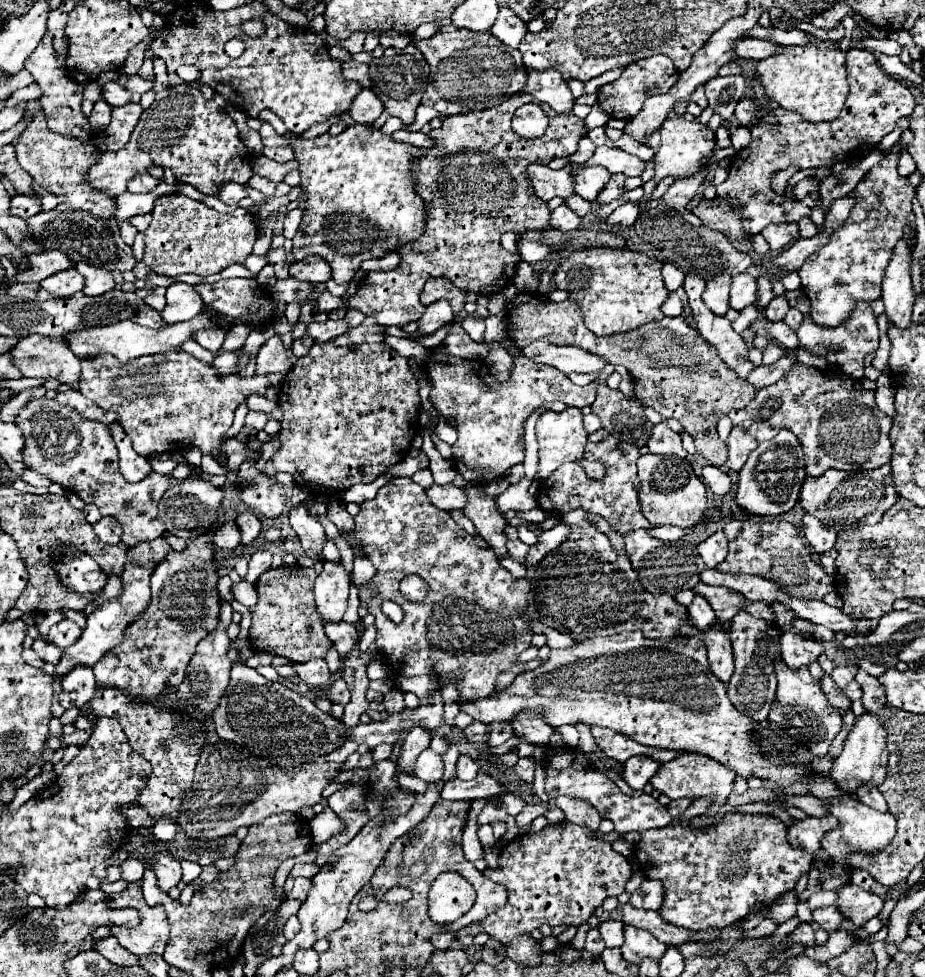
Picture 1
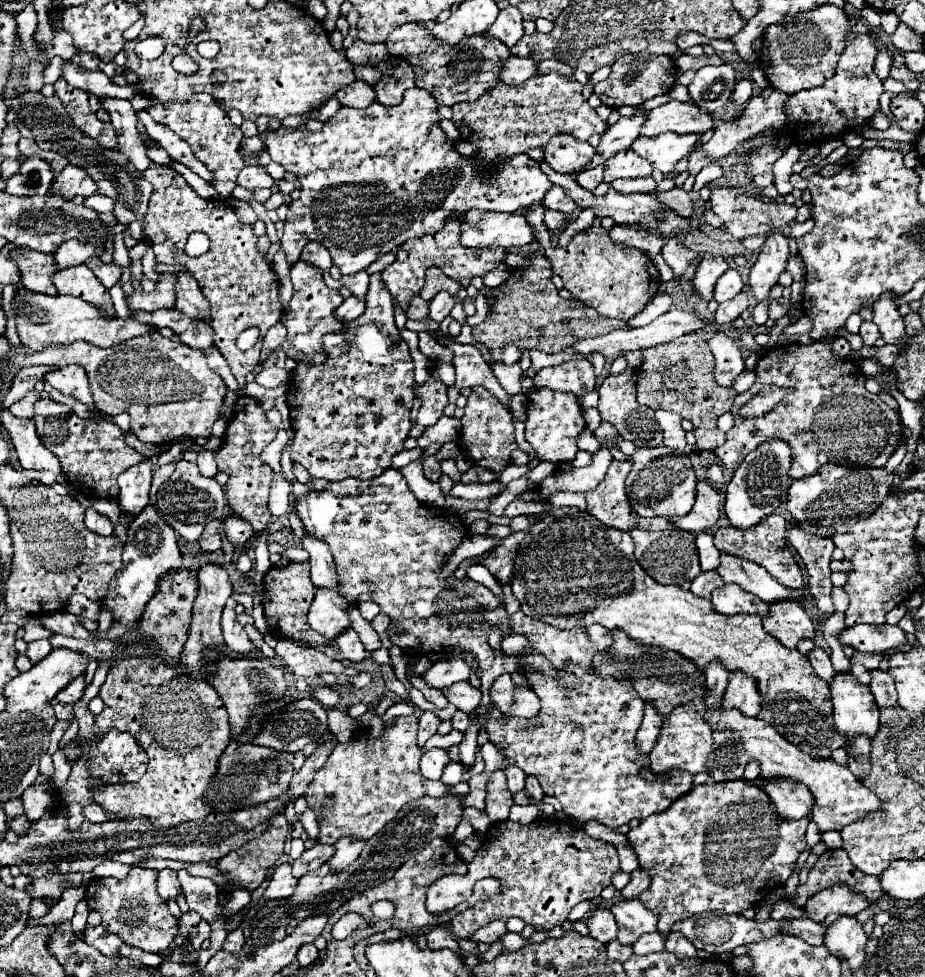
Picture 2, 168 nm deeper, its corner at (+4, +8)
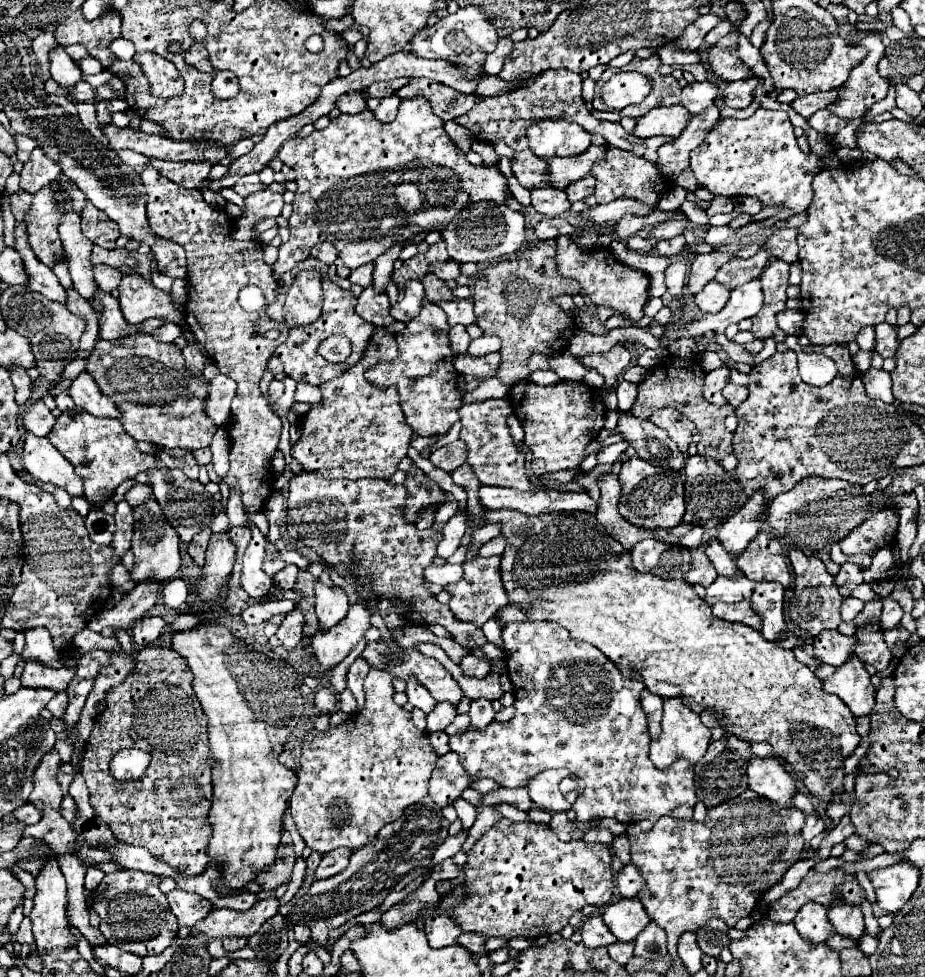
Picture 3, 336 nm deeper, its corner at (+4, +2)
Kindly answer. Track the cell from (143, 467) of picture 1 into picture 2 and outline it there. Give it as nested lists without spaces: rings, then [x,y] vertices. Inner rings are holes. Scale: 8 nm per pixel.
[[[149,459],[125,469],[119,475],[119,507],[129,515],[139,515],[149,505],[149,487],[153,477],[153,463]]]

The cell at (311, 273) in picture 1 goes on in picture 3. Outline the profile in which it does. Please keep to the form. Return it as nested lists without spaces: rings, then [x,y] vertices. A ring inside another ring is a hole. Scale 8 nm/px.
[[[323,241],[323,243],[317,243],[317,245],[311,249],[311,257],[319,259],[319,261],[325,263],[325,265],[331,265],[331,263],[339,257],[339,253],[337,253],[337,249],[335,249],[329,241]]]

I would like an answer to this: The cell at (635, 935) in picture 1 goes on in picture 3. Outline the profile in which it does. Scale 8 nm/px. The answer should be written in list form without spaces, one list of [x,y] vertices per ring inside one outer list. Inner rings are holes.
[[[637,897],[619,899],[617,903],[611,903],[609,907],[605,907],[601,917],[619,941],[635,941],[635,937],[645,929],[645,925],[651,923]]]

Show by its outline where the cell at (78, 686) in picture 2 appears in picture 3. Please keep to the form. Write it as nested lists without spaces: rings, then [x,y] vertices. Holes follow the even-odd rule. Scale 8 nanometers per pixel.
[[[57,693],[57,695],[47,703],[47,709],[53,713],[53,717],[63,717],[65,707],[67,707],[67,695],[65,695],[65,693]]]

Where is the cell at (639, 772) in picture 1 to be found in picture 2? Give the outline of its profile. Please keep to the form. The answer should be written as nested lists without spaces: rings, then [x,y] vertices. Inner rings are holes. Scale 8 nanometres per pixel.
[[[645,707],[645,717],[643,717],[643,723],[635,737],[637,749],[643,755],[649,755],[657,743],[659,733],[661,733],[661,715],[657,715],[657,711],[653,711],[653,707]]]

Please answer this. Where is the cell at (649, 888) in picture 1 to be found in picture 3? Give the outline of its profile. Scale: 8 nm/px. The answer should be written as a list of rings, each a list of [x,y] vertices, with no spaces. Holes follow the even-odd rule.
[[[633,863],[623,865],[623,869],[617,873],[617,887],[621,897],[637,897],[639,889],[645,885],[639,869]]]

